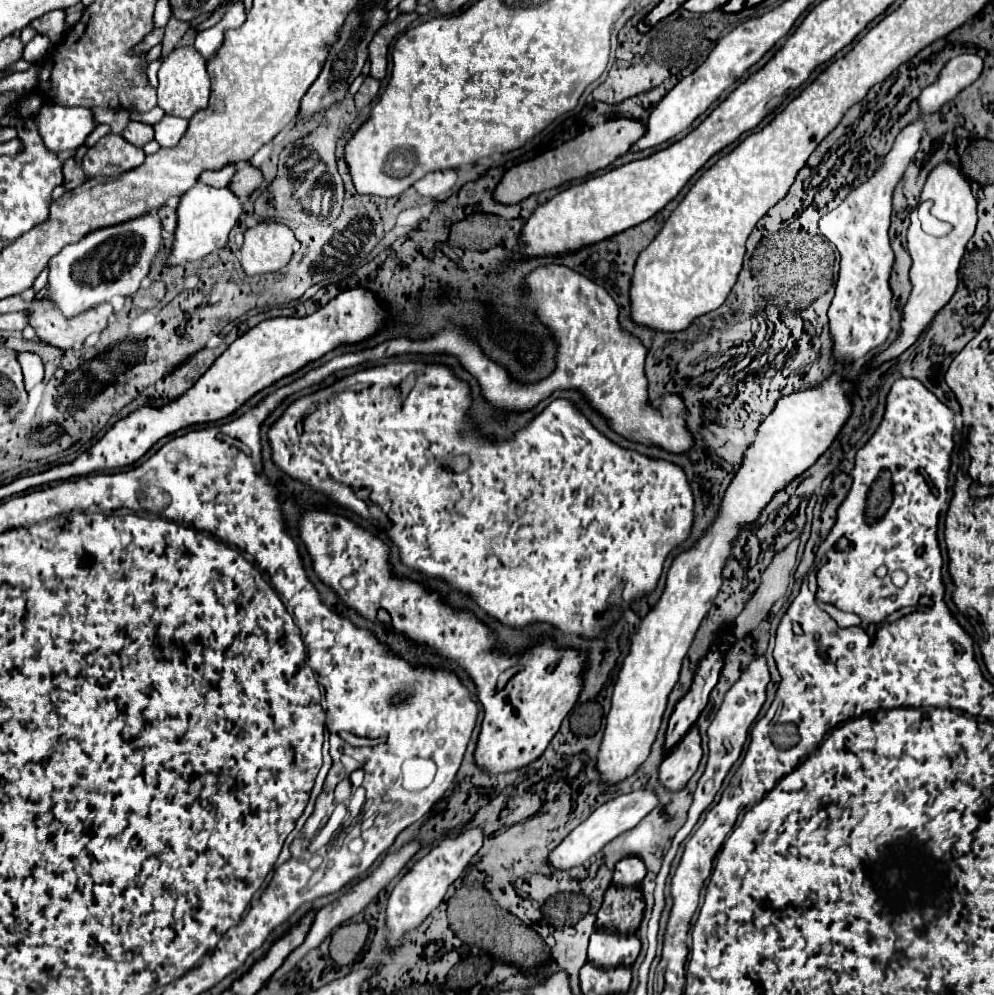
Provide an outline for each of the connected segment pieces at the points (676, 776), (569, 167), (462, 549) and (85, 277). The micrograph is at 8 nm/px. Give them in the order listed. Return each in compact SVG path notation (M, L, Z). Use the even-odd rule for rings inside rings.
M696 724L684 738L670 750L670 754L660 764L660 784L668 790L682 790L686 782L696 772L702 758L702 746L700 746L700 734Z
M618 118L618 120L608 120L604 124L598 124L586 132L582 132L574 140L566 142L564 146L544 152L544 154L536 156L534 160L520 162L520 164L512 166L510 170L506 170L506 174L498 182L492 198L494 198L494 202L506 204L506 206L518 204L532 194L540 194L544 190L558 188L570 180L578 180L596 170L602 170L608 164L612 164L618 156L626 154L630 150L630 146L644 134L644 128L646 128L644 122L628 120L628 118Z
M410 360L410 362L396 362L396 364L360 370L336 382L330 388L298 398L286 408L286 412L274 422L274 426L268 432L268 440L272 446L272 460L282 472L292 476L294 480L330 496L338 504L352 508L356 514L364 518L366 518L368 506L360 498L358 492L362 488L370 488L370 500L380 510L384 510L390 518L388 536L400 548L402 562L410 568L424 572L426 576L436 576L436 578L446 580L456 590L468 592L480 608L484 608L490 616L498 618L500 622L510 624L510 626L526 626L530 622L550 622L552 626L568 634L578 634L586 638L594 638L602 634L604 626L596 626L596 614L604 614L608 620L620 618L620 612L628 608L628 604L634 598L652 592L662 574L662 562L666 560L670 550L674 550L674 546L678 546L680 542L688 538L690 528L692 528L692 516L694 516L694 500L692 500L692 490L686 482L684 470L670 462L652 460L638 452L624 450L612 444L590 422L586 422L586 418L568 400L564 400L564 450L548 450L548 410L544 410L538 418L526 424L514 436L514 440L488 442L488 440L482 440L476 432L472 432L470 422L466 418L468 404L470 404L470 396L468 392L462 392L462 382L454 378L450 370L446 368L428 368L422 362ZM410 374L416 374L416 382L406 398L406 408L404 408L398 396L398 384L404 382Z
M156 212L144 214L136 220L94 230L80 242L64 246L50 260L48 296L56 302L66 318L78 316L100 302L108 302L114 296L132 296L140 282L148 276L150 262L160 250L162 224Z

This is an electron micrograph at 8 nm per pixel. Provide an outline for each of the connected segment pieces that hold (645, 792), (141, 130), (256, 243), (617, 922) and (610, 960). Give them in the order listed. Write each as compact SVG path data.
M642 788L642 790L630 792L630 794L622 794L622 796L614 798L614 800L610 800L610 802L606 802L604 806L600 806L598 810L594 810L586 822L582 822L578 828L574 828L562 840L562 844L558 848L554 848L554 852L550 854L550 864L556 870L570 870L572 866L580 866L584 860L588 860L590 856L594 856L596 852L600 852L610 840L614 840L616 836L620 836L626 830L634 828L656 806L658 806L658 796L650 788Z
M128 122L128 126L122 130L122 138L134 146L144 146L146 142L154 140L154 130L150 124Z
M264 220L244 232L240 264L248 276L276 272L292 258L294 244L294 232L286 224Z
M610 884L610 888L604 894L604 904L598 910L596 926L606 926L618 932L632 934L642 922L644 908L646 902L640 884L630 888Z
M594 930L594 934L590 936L588 960L598 966L632 966L638 952L638 934L632 934L632 938L620 938L620 934L604 934L604 930Z

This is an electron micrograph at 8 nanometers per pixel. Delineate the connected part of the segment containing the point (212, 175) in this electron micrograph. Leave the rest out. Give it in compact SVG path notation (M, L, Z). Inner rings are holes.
M230 164L226 168L222 168L222 170L216 170L216 172L204 172L200 176L200 182L208 184L208 186L214 186L214 188L224 188L224 186L228 186L234 172L236 172L236 166Z

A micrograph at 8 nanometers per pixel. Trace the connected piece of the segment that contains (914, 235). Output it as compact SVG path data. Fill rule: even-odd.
M948 162L936 166L926 184L924 190L920 194L920 200L932 200L932 208L930 214L936 216L942 222L948 222L952 226L952 230L942 236L930 236L920 228L920 222L916 218L916 214L912 214L912 224L908 228L908 252L912 258L912 266L910 266L910 284L912 290L908 294L906 304L900 310L900 334L898 338L882 352L878 352L866 366L868 368L876 368L884 362L890 362L894 358L898 358L906 348L910 348L920 334L930 326L930 322L934 320L934 316L948 304L948 300L952 298L956 284L958 284L958 266L960 260L966 252L966 244L974 234L976 222L978 222L978 214L976 214L976 196L970 190L970 180L964 178L964 174L958 170L958 166L952 166Z

